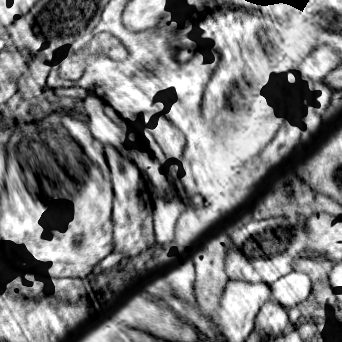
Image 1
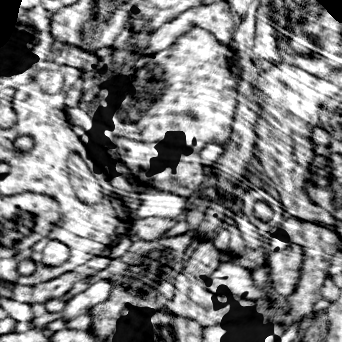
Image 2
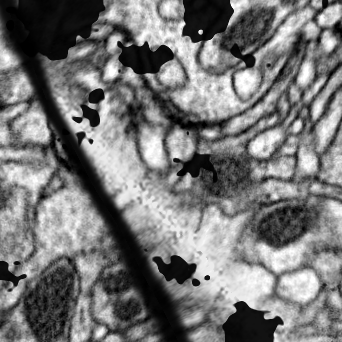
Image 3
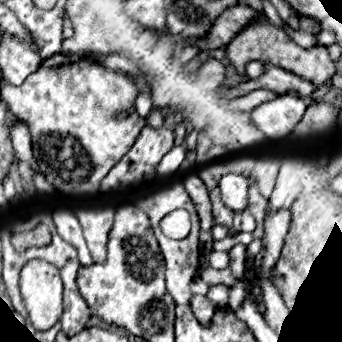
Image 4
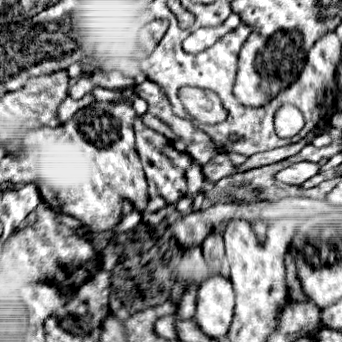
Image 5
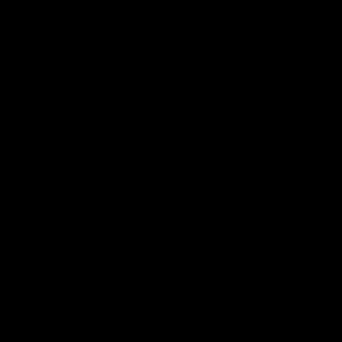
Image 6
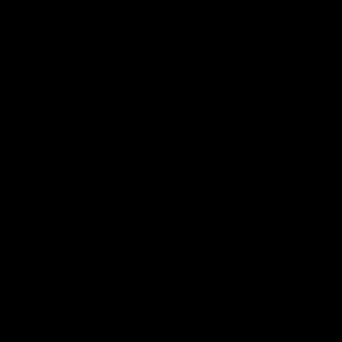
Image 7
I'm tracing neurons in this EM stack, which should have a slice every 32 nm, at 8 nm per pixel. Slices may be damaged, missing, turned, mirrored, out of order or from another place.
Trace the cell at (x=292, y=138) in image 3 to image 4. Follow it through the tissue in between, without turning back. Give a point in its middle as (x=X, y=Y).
(x=257, y=204)

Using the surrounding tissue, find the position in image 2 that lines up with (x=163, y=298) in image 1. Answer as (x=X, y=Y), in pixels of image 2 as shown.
(x=261, y=270)

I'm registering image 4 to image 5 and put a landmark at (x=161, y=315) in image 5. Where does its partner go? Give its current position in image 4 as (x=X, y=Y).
(x=246, y=72)

